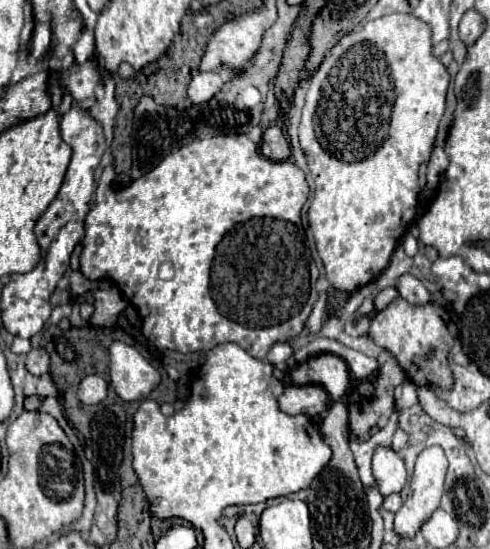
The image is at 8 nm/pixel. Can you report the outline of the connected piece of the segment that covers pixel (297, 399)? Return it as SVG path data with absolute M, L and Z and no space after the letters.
M288 385L278 399L280 409L288 415L322 415L328 409L328 395L318 385Z

